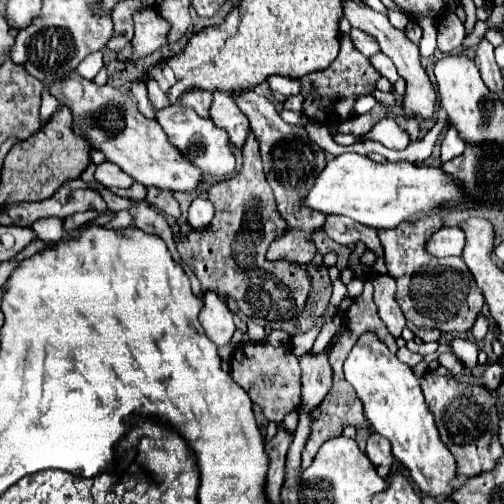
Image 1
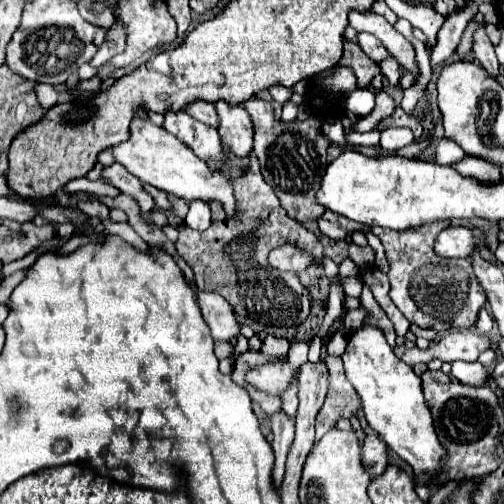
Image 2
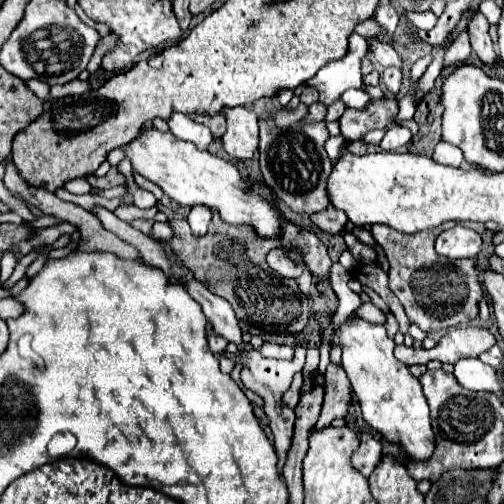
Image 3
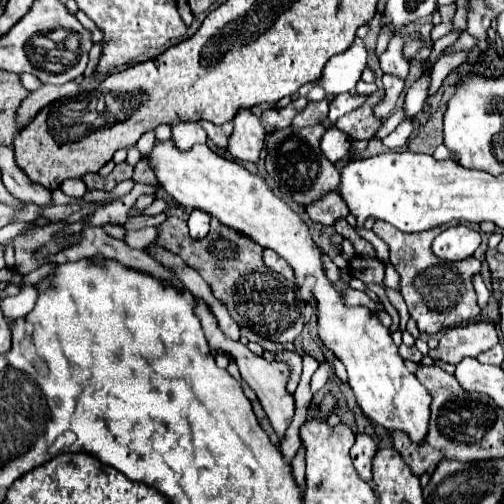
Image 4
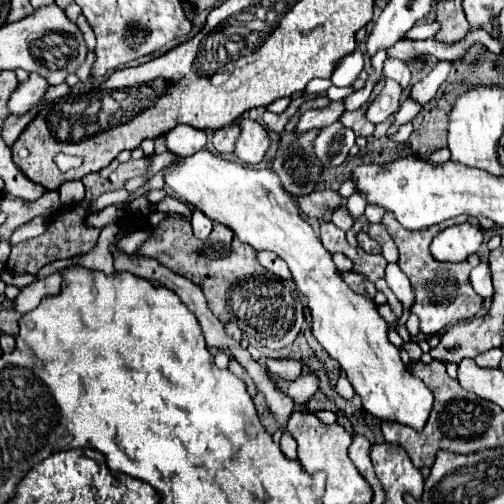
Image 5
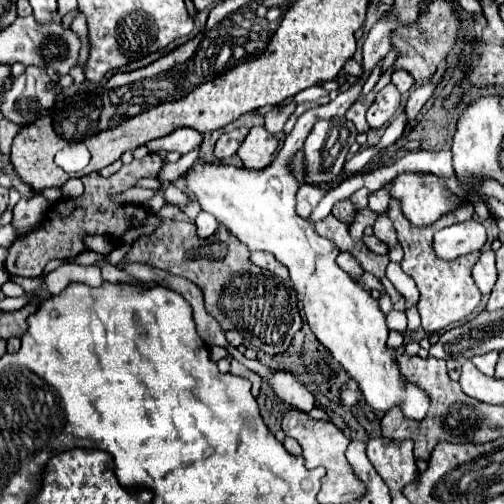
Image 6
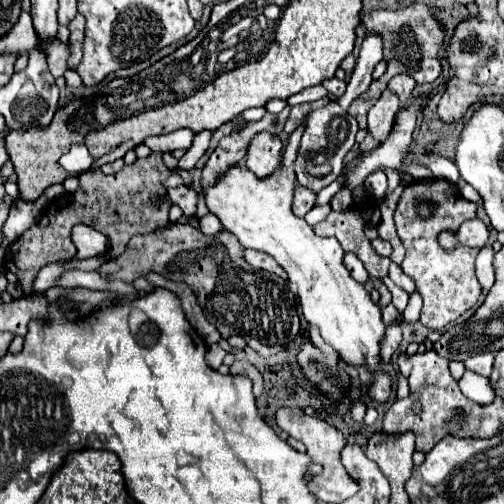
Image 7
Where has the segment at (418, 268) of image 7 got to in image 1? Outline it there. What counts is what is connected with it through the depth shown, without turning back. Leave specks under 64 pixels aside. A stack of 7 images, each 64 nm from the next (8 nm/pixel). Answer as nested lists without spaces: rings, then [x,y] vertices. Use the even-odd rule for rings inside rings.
[[[428,216],[428,220],[422,218],[416,224],[406,222],[398,228],[378,232],[388,274],[398,286],[396,302],[400,304],[402,312],[410,318],[416,316],[414,322],[424,328],[436,328],[440,332],[466,332],[474,326],[476,316],[484,306],[484,296],[462,258],[434,258],[424,252],[424,242],[428,242],[428,236],[442,226],[442,216]]]

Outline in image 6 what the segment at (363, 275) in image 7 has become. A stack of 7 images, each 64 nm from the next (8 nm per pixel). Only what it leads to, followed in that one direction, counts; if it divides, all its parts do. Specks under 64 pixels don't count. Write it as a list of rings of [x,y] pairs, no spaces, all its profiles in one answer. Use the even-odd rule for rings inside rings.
[[[342,252],[342,254],[338,256],[338,266],[340,266],[342,270],[346,270],[352,278],[360,278],[360,276],[364,274],[362,266],[354,260],[354,256],[352,256],[350,252]]]

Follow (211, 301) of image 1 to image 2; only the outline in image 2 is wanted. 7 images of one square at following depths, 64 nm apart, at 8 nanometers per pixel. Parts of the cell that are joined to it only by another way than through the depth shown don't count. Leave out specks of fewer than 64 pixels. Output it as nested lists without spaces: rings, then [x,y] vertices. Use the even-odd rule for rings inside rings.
[[[196,290],[196,300],[214,340],[232,340],[240,336],[240,324],[236,322],[232,306],[224,298],[214,292]]]

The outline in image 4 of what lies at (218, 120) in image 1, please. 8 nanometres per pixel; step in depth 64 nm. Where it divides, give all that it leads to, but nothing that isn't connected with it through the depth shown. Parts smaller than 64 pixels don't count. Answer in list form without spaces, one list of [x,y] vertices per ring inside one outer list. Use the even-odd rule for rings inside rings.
[[[240,110],[234,118],[234,134],[230,136],[228,152],[242,162],[258,162],[264,150],[264,136],[266,128],[262,122],[250,110]]]

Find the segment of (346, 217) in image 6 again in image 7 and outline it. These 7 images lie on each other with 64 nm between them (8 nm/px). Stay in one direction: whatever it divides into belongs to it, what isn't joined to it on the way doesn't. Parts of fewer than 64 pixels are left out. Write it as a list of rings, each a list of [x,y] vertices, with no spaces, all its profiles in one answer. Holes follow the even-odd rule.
[[[342,188],[338,194],[332,196],[330,206],[332,206],[332,210],[348,210],[352,206],[352,192]]]

